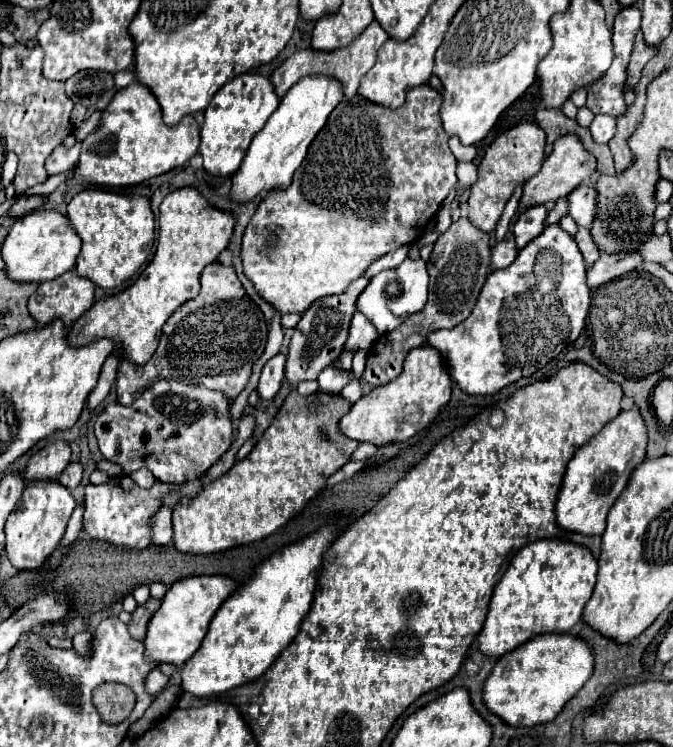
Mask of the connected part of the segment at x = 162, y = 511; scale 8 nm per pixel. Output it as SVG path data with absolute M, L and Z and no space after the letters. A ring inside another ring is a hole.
M163 504L155 516L151 518L151 542L153 544L159 544L159 546L165 546L171 542L173 538L173 530L171 530L171 508L167 504Z

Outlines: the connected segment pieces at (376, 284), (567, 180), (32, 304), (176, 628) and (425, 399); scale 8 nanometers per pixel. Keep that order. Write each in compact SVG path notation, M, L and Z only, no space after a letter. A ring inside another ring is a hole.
M405 258L401 266L383 270L375 278L371 278L367 288L359 294L355 306L359 312L363 312L363 316L367 316L367 320L371 320L371 324L375 324L379 334L389 334L395 328L399 328L411 314L423 310L423 306L427 304L427 290L429 290L427 264L421 258L417 260Z
M565 134L565 136L557 138L553 152L545 158L541 170L523 184L523 196L519 202L519 212L523 208L535 206L535 204L545 204L545 202L555 202L557 198L567 196L567 192L571 192L571 188L589 180L595 172L597 172L595 156L585 150L583 142L575 134Z
M75 270L57 276L55 280L41 282L29 300L29 312L39 324L49 324L55 318L73 324L93 304L95 284Z
M191 576L175 582L163 596L159 610L149 620L143 640L145 656L157 664L183 666L197 652L213 614L235 588L237 584L225 576Z
M423 344L407 354L403 372L393 382L373 388L367 396L359 398L351 406L351 410L341 418L341 432L357 442L369 442L375 446L383 446L387 442L403 442L423 430L449 402L449 398L451 378L445 362L435 348Z

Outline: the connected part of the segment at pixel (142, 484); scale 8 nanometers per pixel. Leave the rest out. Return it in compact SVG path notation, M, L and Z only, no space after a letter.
M147 468L131 472L129 478L135 480L135 484L137 484L139 488L151 488L151 472L147 472Z

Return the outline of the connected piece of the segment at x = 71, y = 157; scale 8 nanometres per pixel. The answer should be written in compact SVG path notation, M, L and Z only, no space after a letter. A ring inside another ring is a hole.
M77 142L71 150L55 148L51 152L51 156L47 158L47 162L45 162L47 172L49 174L61 174L65 170L71 170L77 164L77 160L79 160L79 150L81 150L81 142Z

